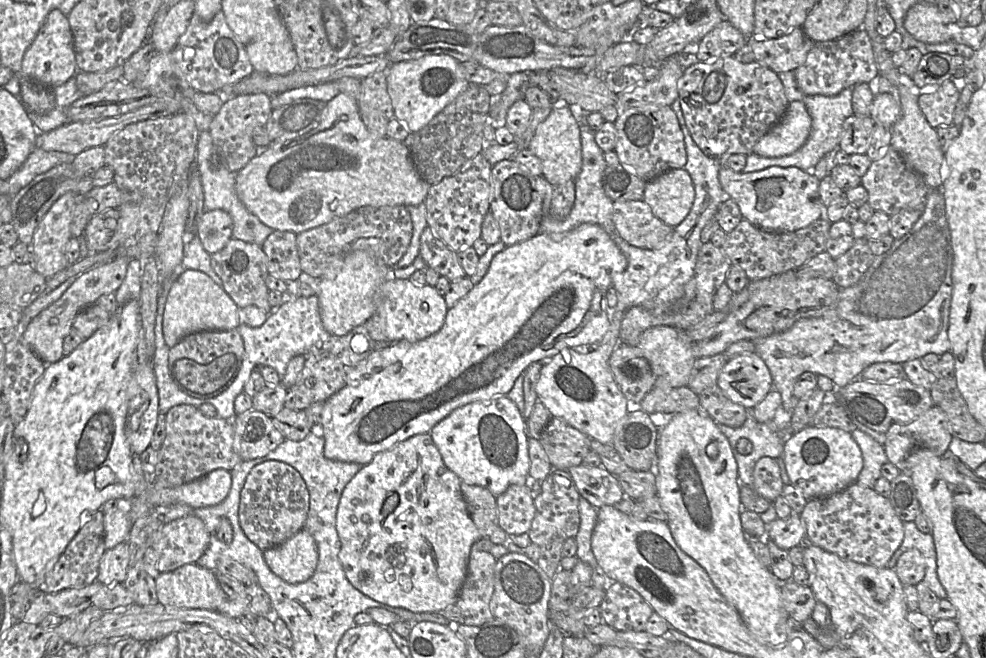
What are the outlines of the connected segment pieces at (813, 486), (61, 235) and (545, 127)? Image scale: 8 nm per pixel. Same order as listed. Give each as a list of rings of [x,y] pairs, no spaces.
[[[806,426],[787,437],[784,443],[783,460],[790,482],[799,488],[807,500],[830,496],[856,483],[863,468],[861,449],[852,435],[839,428]]]
[[[66,193],[57,199],[33,234],[29,249],[34,257],[34,270],[46,279],[51,278],[67,267],[66,246],[71,238],[70,223],[77,197],[78,195],[74,193]]]
[[[554,103],[548,117],[537,127],[528,146],[542,163],[542,176],[553,186],[575,180],[582,167],[582,147],[579,123],[567,103]]]

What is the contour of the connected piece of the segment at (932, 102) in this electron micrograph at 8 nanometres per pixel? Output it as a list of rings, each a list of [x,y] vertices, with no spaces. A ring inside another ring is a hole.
[[[947,80],[935,92],[920,95],[918,104],[929,124],[938,128],[954,124],[954,111],[960,95],[955,83]]]

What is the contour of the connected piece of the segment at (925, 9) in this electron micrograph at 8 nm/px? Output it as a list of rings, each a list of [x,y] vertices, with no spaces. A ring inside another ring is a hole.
[[[919,1],[908,10],[904,26],[910,35],[924,43],[952,41],[964,44],[960,26],[968,25],[950,22],[939,11],[937,5]]]

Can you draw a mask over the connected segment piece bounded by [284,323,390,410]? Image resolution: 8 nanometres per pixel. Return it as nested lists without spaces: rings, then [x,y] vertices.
[[[365,323],[356,326],[346,335],[331,335],[328,340],[317,342],[306,355],[299,379],[288,389],[284,407],[291,410],[304,410],[313,403],[325,402],[346,385],[346,374],[349,372],[349,368],[356,366],[372,352],[389,344],[373,340]]]

